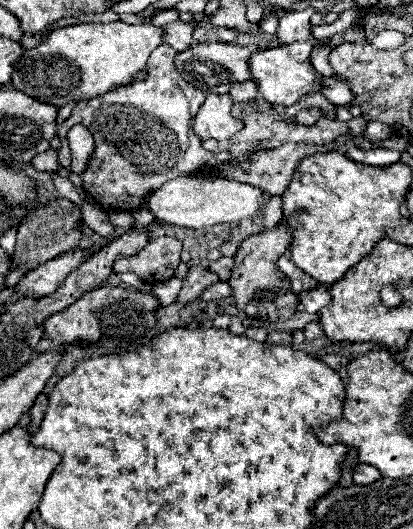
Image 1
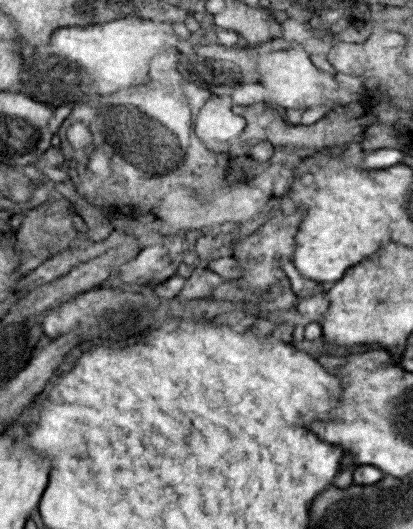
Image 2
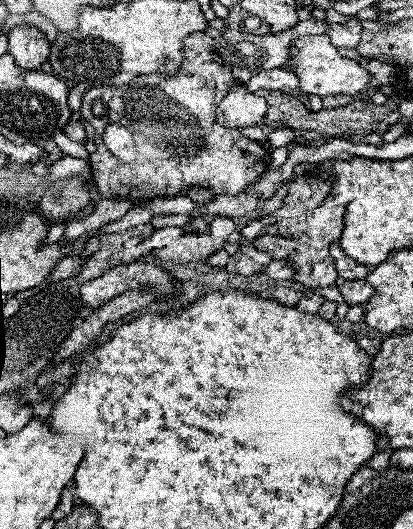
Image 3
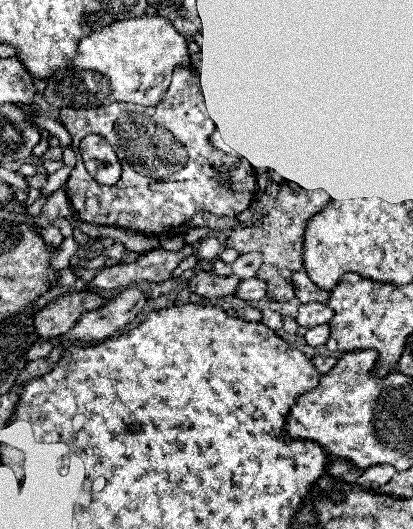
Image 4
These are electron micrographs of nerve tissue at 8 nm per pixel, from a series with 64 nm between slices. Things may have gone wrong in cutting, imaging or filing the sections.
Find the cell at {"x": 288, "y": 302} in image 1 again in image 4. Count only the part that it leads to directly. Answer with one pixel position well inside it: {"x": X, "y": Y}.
{"x": 279, "y": 237}

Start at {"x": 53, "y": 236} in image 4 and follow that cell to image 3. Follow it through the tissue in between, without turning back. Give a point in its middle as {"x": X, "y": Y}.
{"x": 55, "y": 233}

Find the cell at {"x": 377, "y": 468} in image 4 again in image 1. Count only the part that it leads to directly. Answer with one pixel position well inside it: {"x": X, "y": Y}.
{"x": 366, "y": 474}

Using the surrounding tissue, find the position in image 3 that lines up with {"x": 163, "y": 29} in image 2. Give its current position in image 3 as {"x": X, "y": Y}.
{"x": 187, "y": 9}

